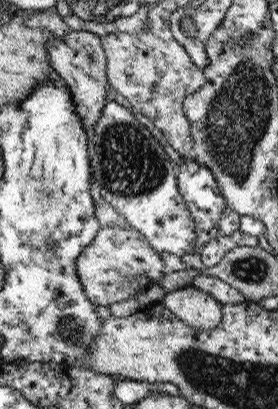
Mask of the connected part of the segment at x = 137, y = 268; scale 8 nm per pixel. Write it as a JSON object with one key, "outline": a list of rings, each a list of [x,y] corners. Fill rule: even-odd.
{"outline":[[[113,224],[100,227],[92,244],[80,253],[76,259],[76,273],[86,297],[96,306],[108,306],[132,298],[140,289],[152,286],[164,275],[164,264],[138,229],[130,225],[124,229]]]}

